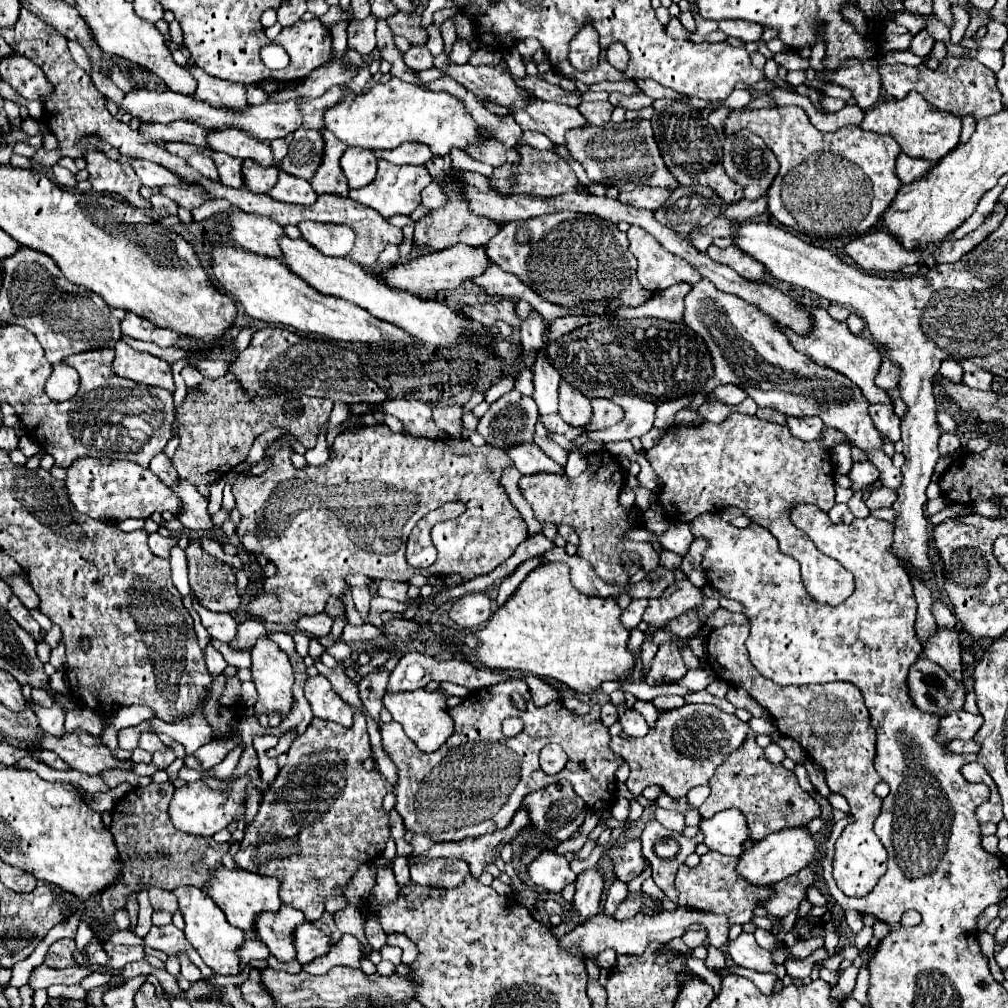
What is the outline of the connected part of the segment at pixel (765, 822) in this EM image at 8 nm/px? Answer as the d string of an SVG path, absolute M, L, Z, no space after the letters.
M755 735L747 739L747 743L743 743L739 751L733 751L729 755L727 763L723 763L719 771L715 771L715 775L711 777L709 787L711 795L699 807L701 817L707 819L723 809L737 807L747 819L747 831L751 841L761 841L769 833L781 831L785 827L807 825L813 817L821 815L821 807L807 791L799 787L795 773L787 771L783 765L771 763L765 757L763 747L757 745Z

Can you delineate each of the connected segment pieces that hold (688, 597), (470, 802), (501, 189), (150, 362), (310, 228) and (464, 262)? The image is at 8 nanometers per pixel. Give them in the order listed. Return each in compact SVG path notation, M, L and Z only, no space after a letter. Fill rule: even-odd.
M689 581L673 583L659 599L649 601L643 621L653 629L665 629L671 619L699 607L699 603L703 603L703 597L697 587L693 587Z
M509 679L471 691L461 705L449 709L449 715L455 721L455 731L435 753L419 751L399 723L389 721L379 725L383 751L397 767L397 783L393 785L397 797L395 811L403 817L407 831L437 841L461 841L493 833L511 823L525 795L543 789L557 779L571 781L575 793L583 797L589 807L597 807L597 811L609 809L615 803L615 771L625 761L611 751L611 737L599 719L597 705L583 717L571 713L561 699L537 707L527 683ZM513 691L525 699L525 709L513 705ZM507 717L519 717L525 723L517 737L505 737L501 733L501 723ZM549 743L561 745L569 755L565 769L557 775L547 775L539 767L539 751ZM579 761L587 763L585 771L579 767Z
M517 145L521 161L517 165L505 163L501 167L495 167L493 175L487 177L491 187L501 195L515 195L515 193L529 193L529 195L541 195L541 197L555 197L567 191L583 191L587 193L587 187L579 183L569 163L561 157L557 157L553 151L539 151L529 145Z
M119 341L115 345L115 359L113 359L113 373L137 383L161 387L167 391L175 391L173 371L171 365L151 353L139 353L131 349L127 343Z
M303 221L297 227L305 241L317 247L323 255L331 255L331 257L345 257L355 241L355 231L347 225Z
M457 243L457 245L451 245L443 251L435 251L435 253L425 253L425 255L419 255L411 261L405 261L405 263L397 263L389 269L385 269L379 279L387 281L387 285L395 287L395 289L401 289L401 291L409 291L413 295L421 295L421 297L427 297L429 295L435 295L439 291L453 291L457 289L463 281L469 281L469 279L475 279L479 275L483 275L483 271L487 271L487 267L491 267L491 259L489 255L485 253L485 245L479 245L479 247L471 247L471 245L463 245L463 243Z

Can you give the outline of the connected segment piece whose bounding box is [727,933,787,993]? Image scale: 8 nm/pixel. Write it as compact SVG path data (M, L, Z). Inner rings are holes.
M741 933L735 941L727 943L727 953L733 959L735 965L739 967L747 967L753 971L761 971L761 973L773 973L777 975L778 981L774 985L774 992L779 992L783 988L783 977L785 977L785 965L783 963L775 963L771 951L761 949L755 943L753 933Z

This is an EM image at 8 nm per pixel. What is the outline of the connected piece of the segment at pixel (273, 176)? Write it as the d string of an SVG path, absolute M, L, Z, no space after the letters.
M245 159L245 163L243 163L243 177L247 177L249 191L267 193L277 183L277 175L279 175L277 165L263 167L263 165L255 163L253 159Z

